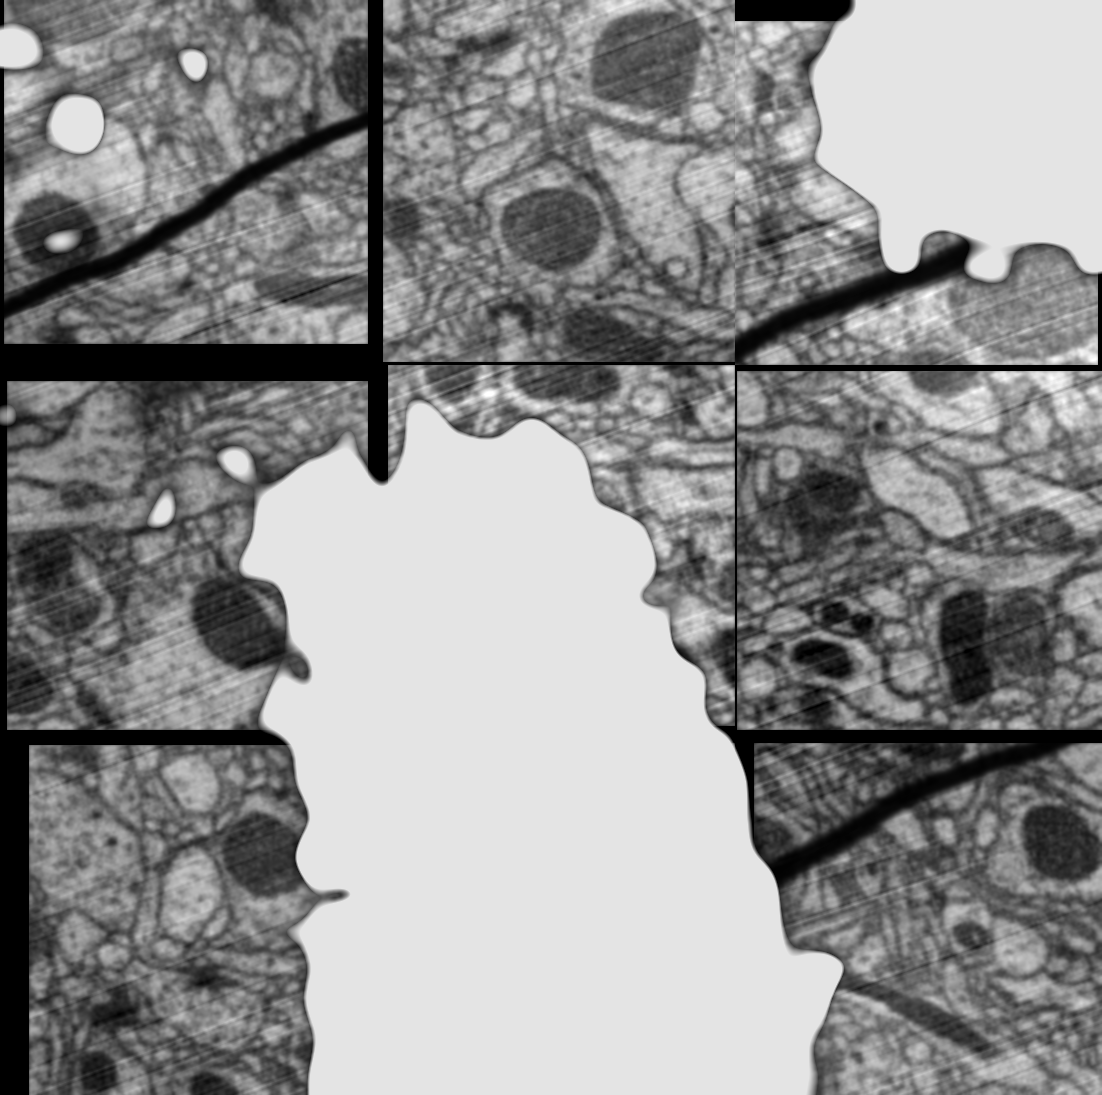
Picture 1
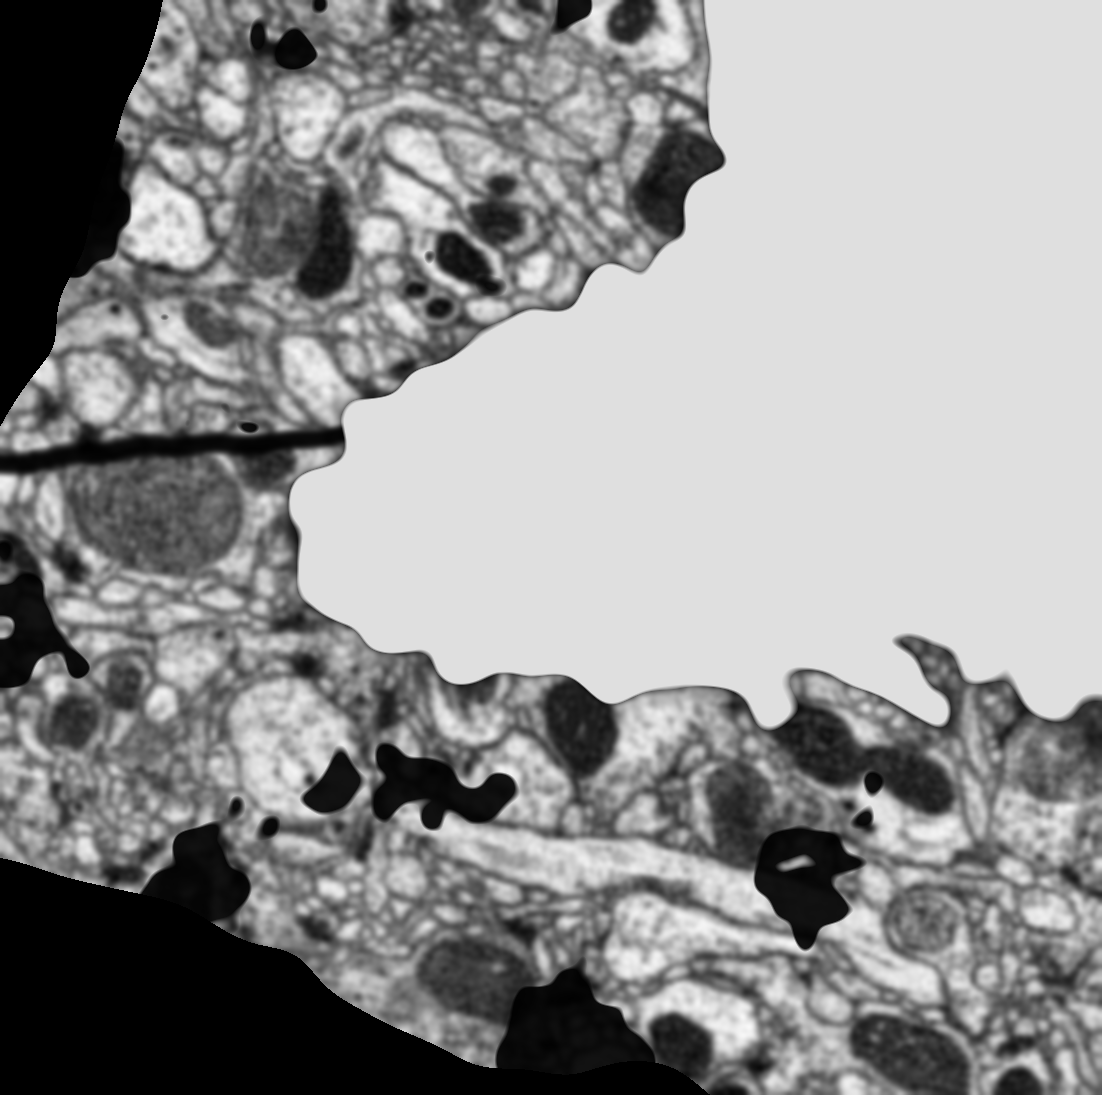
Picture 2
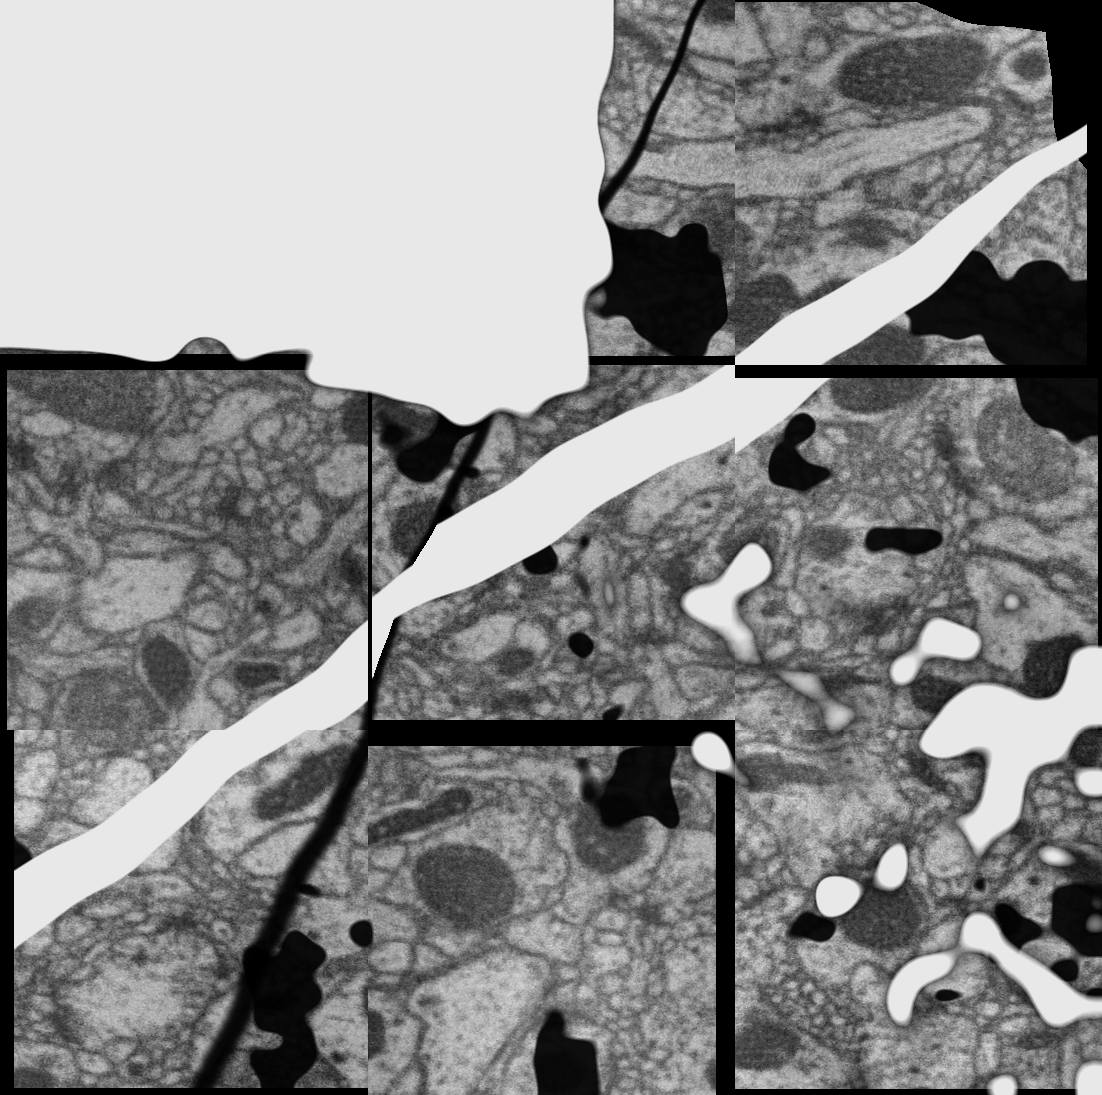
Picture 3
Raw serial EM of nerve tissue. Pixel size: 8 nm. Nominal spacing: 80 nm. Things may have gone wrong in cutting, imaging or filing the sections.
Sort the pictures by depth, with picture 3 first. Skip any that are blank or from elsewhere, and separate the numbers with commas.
3, 2, 1

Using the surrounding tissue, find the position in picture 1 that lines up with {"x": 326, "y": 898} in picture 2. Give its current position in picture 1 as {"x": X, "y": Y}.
{"x": 779, "y": 28}

